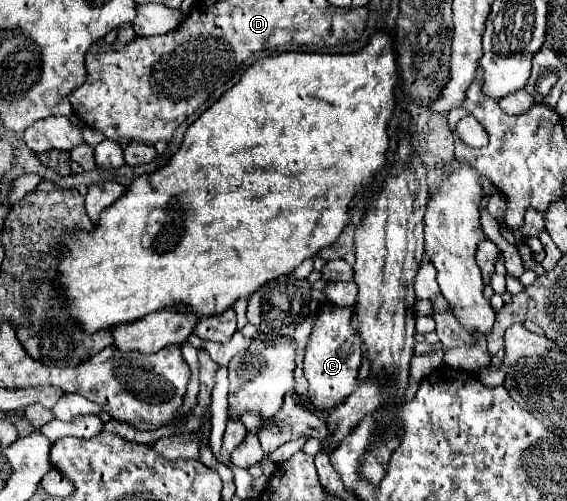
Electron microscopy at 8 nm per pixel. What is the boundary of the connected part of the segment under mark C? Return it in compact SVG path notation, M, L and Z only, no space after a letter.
M326 304L320 308L314 324L314 332L304 354L304 378L308 380L306 396L294 392L300 406L320 414L342 404L358 386L358 368L362 364L362 342L352 330L352 308Z

